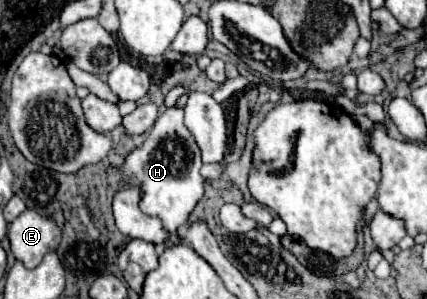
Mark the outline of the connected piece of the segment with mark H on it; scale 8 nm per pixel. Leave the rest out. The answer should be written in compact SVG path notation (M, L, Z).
M172 105L166 107L152 125L148 137L140 147L134 147L120 165L124 183L140 187L140 209L146 215L160 217L168 231L176 231L186 225L188 215L204 195L204 177L200 175L202 155L194 135L182 121L184 107Z

